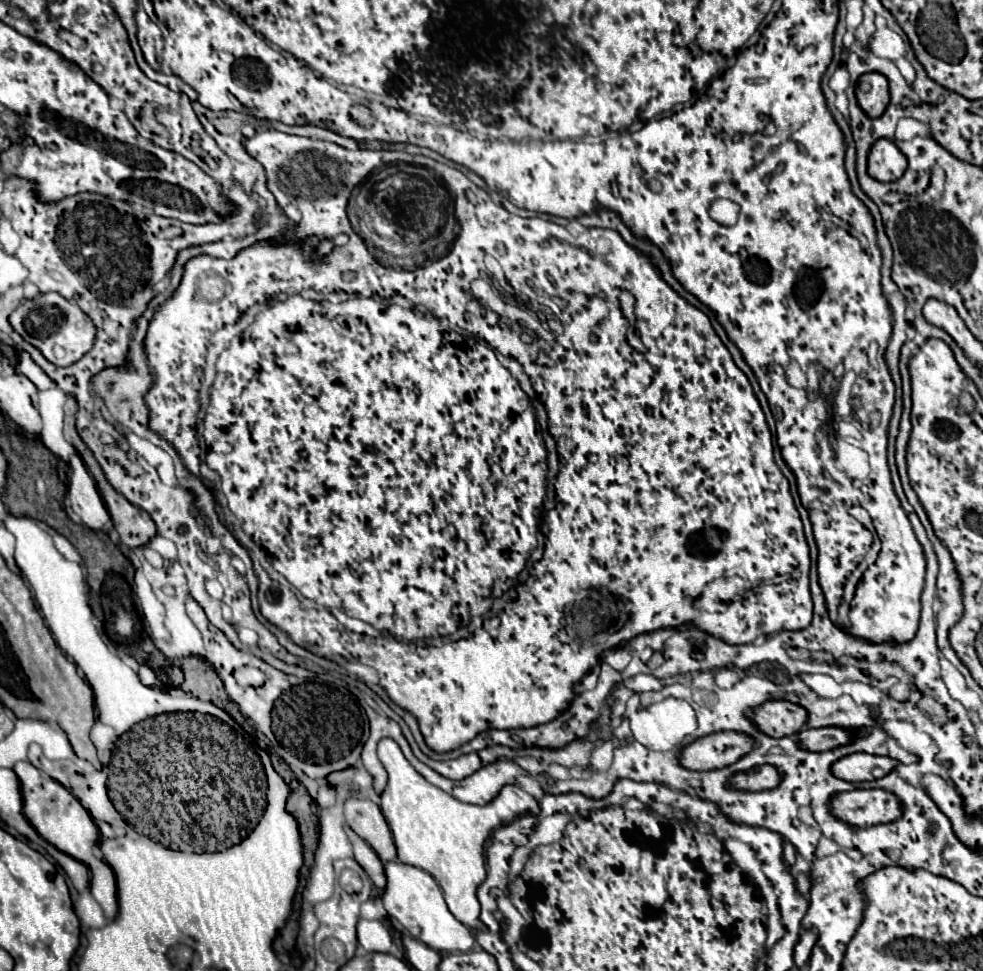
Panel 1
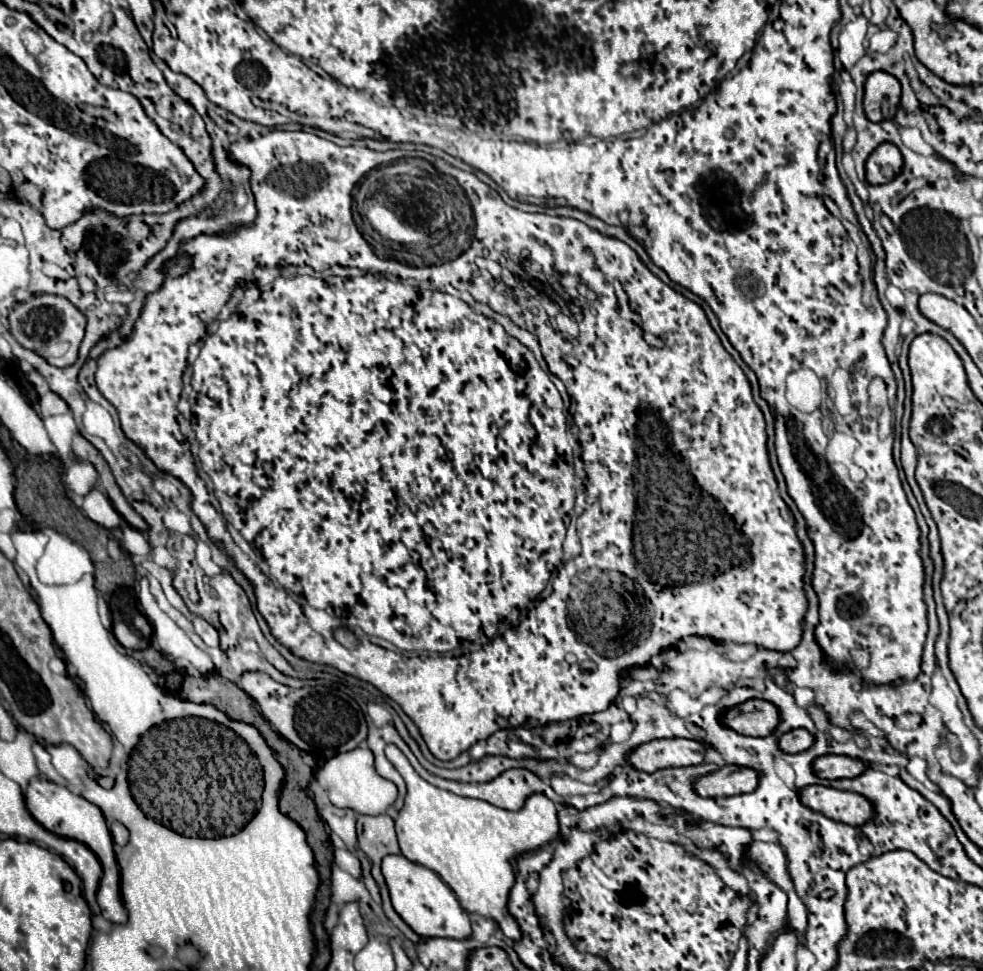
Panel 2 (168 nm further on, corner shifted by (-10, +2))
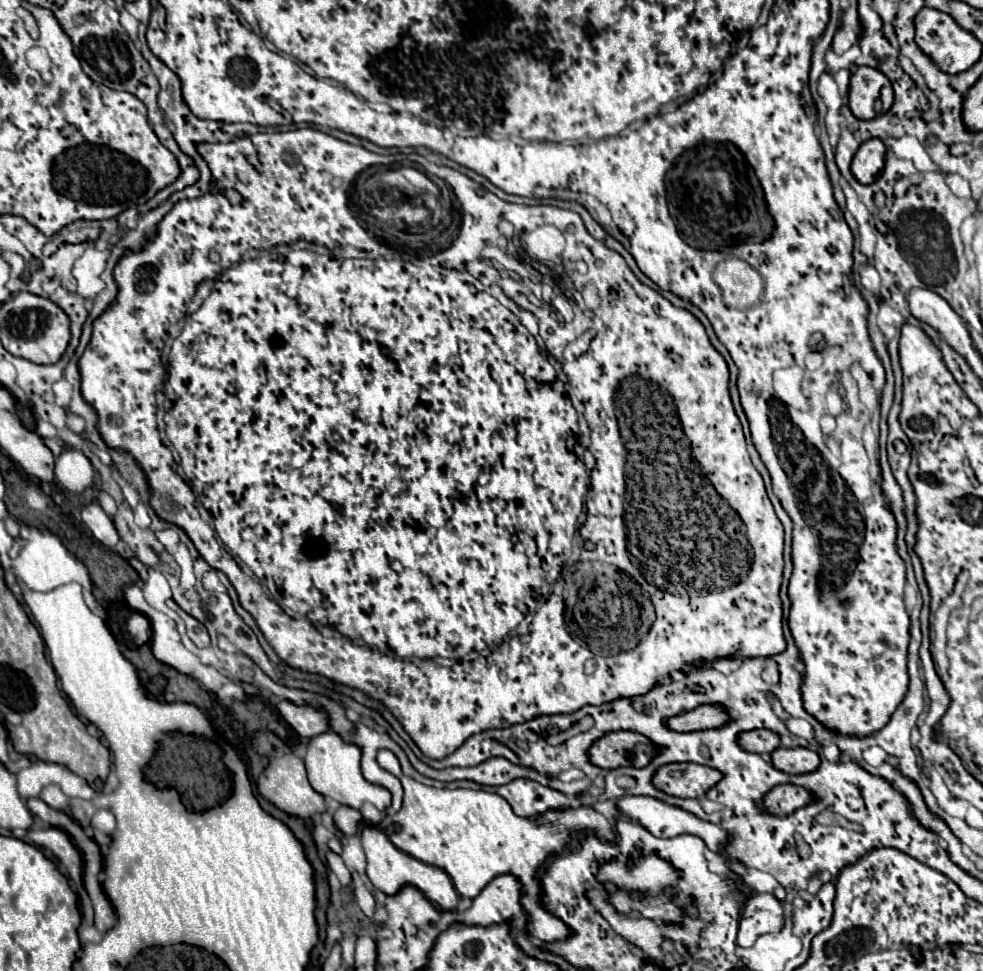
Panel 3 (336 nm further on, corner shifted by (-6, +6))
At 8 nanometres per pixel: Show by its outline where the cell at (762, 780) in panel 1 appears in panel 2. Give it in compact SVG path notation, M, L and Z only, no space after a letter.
M723 766L695 780L695 792L703 798L735 796L757 788L757 772L741 766Z

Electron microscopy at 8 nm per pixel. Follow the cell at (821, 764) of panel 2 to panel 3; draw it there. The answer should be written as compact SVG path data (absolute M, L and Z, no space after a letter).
M777 748L771 754L771 762L787 774L807 774L819 768L821 758L813 748Z

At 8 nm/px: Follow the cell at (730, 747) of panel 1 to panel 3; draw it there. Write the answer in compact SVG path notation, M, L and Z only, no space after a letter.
M637 732L605 734L589 750L591 762L603 770L621 768L621 766L643 768L657 754L659 754L659 748L647 736L637 734Z

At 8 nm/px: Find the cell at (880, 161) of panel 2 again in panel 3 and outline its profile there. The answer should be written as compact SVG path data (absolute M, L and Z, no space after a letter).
M871 138L871 140L863 142L863 146L859 146L859 150L857 150L857 154L855 154L853 162L851 162L853 176L861 184L875 182L883 172L885 154L887 154L887 146L883 144L883 140Z

